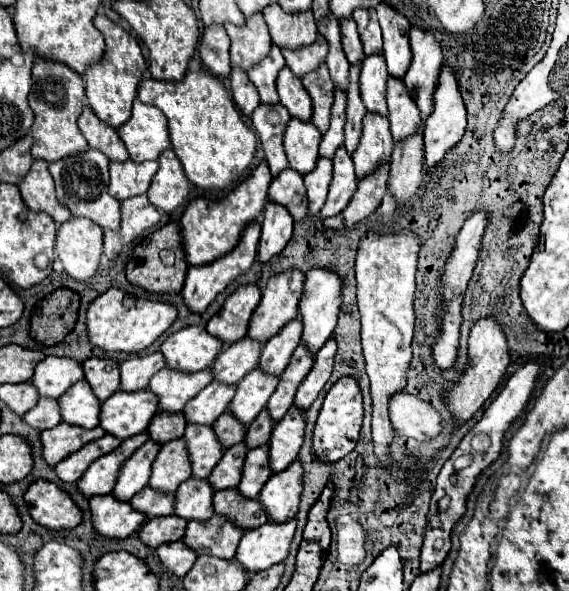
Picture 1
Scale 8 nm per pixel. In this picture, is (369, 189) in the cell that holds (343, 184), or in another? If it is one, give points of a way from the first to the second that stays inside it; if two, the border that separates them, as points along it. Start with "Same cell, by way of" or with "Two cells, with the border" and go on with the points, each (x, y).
Two cells, with the border (322, 217), (336, 216), (348, 207), (353, 194), (357, 191), (359, 179)

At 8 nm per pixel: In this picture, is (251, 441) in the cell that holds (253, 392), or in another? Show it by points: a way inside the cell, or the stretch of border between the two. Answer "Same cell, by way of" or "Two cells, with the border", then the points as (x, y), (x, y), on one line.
Two cells, with the border (248, 425), (251, 424), (251, 422), (253, 422), (253, 420), (255, 420), (255, 418), (264, 409), (266, 409)

